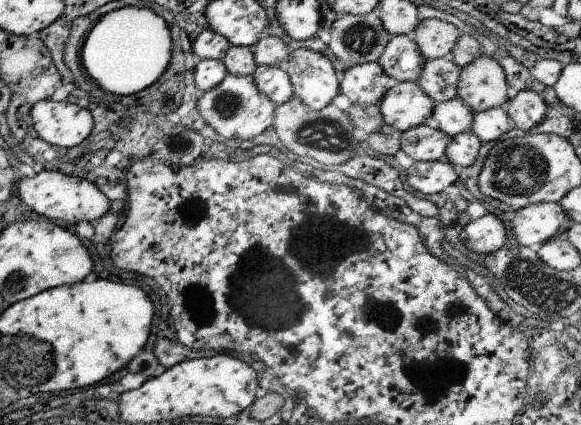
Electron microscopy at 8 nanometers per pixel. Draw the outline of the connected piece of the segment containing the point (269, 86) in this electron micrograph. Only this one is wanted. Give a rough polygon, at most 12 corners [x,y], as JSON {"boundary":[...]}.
{"boundary":[[257,65],[252,77],[260,93],[277,106],[294,94],[279,66]]}

